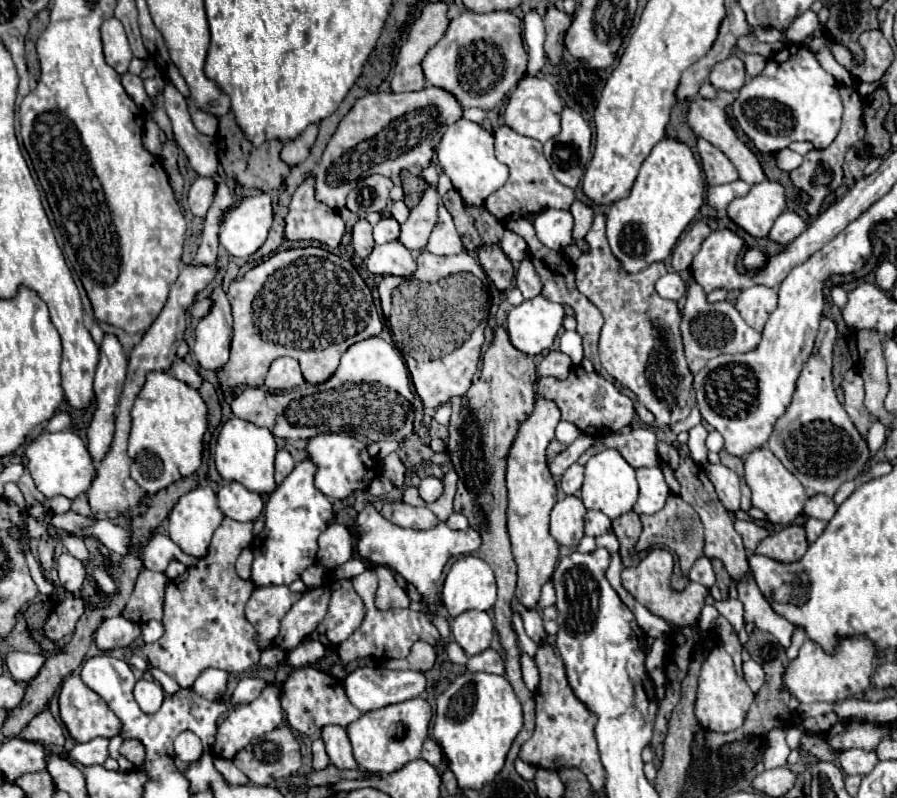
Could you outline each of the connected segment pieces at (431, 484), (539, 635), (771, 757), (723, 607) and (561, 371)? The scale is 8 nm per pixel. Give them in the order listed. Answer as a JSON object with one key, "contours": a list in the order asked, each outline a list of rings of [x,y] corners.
{"contours":[[[[425,477],[421,483],[419,483],[419,495],[425,503],[433,503],[441,497],[443,493],[443,483],[435,477]]],[[[521,607],[519,609],[519,615],[521,615],[521,621],[523,621],[523,627],[525,627],[525,633],[537,643],[541,645],[543,639],[545,639],[545,631],[543,631],[543,621],[541,621],[541,611],[539,609],[527,609],[527,607]]],[[[777,727],[775,731],[767,733],[767,749],[763,755],[763,759],[767,759],[767,769],[781,767],[787,763],[791,749],[785,743],[785,733],[787,733],[785,727]]],[[[707,597],[707,603],[713,603],[719,609],[719,613],[733,625],[735,631],[741,631],[741,627],[743,627],[743,604],[739,599],[729,598],[713,601],[711,597]]],[[[549,351],[549,355],[539,363],[537,367],[537,373],[539,377],[545,377],[545,375],[553,375],[553,377],[559,377],[559,379],[565,379],[569,375],[569,369],[571,369],[571,359],[567,355],[563,355],[561,351]]]]}

